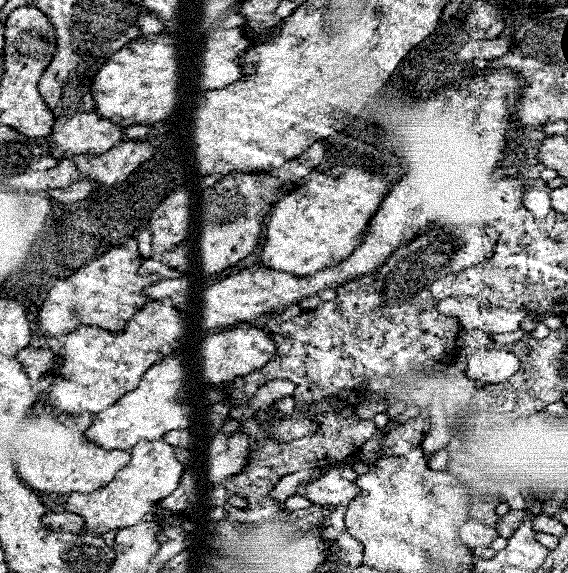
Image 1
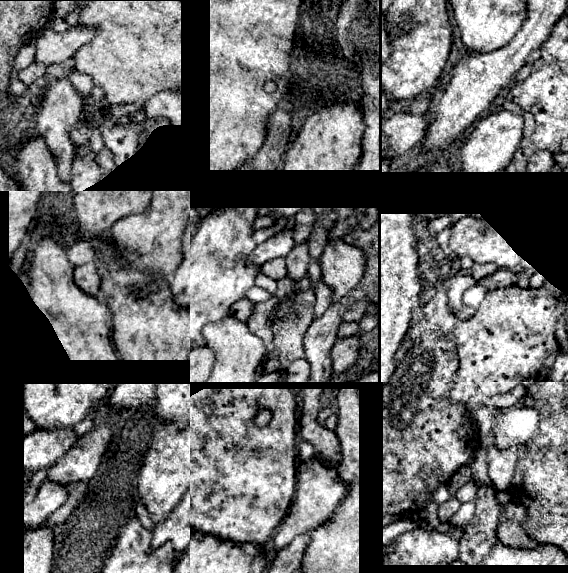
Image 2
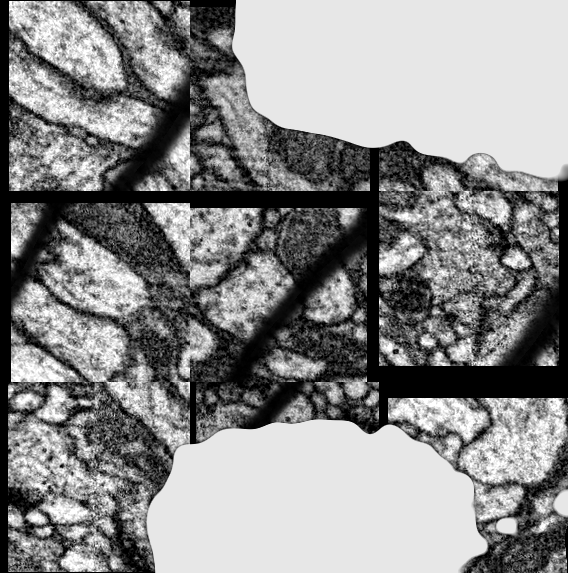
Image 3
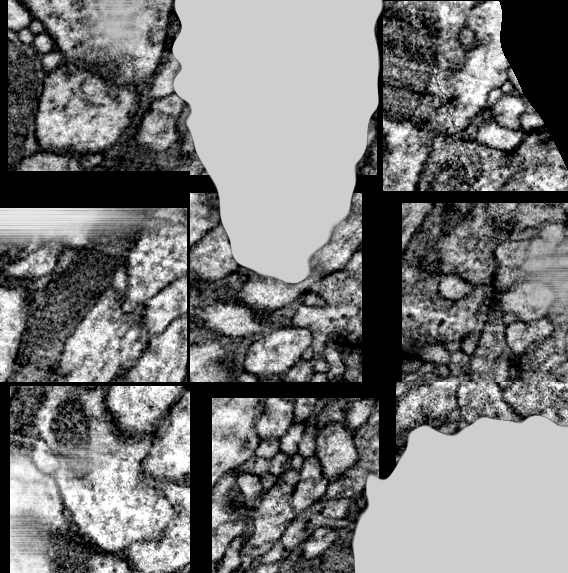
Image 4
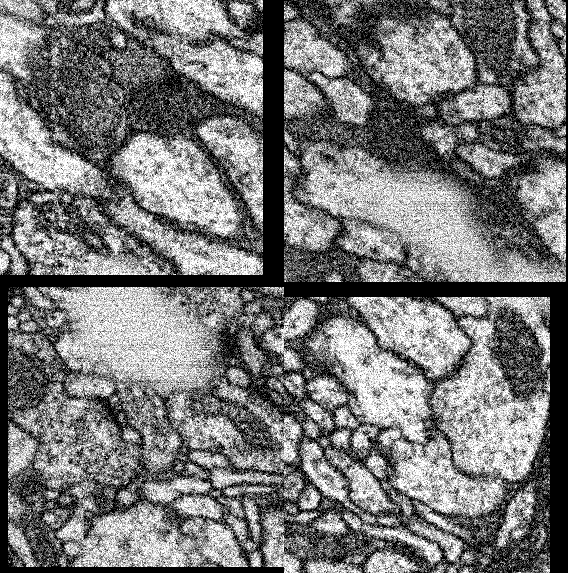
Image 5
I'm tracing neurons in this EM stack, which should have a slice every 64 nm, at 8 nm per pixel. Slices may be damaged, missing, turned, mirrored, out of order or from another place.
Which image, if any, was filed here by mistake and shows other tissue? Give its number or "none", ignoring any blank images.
none

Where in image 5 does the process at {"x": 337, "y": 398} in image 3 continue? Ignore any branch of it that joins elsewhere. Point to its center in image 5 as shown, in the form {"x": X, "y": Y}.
{"x": 322, "y": 419}

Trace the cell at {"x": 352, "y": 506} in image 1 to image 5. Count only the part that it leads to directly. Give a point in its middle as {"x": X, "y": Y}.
{"x": 129, "y": 560}

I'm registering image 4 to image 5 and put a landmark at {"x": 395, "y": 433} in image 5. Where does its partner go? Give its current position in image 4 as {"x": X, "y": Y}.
{"x": 226, "y": 473}

